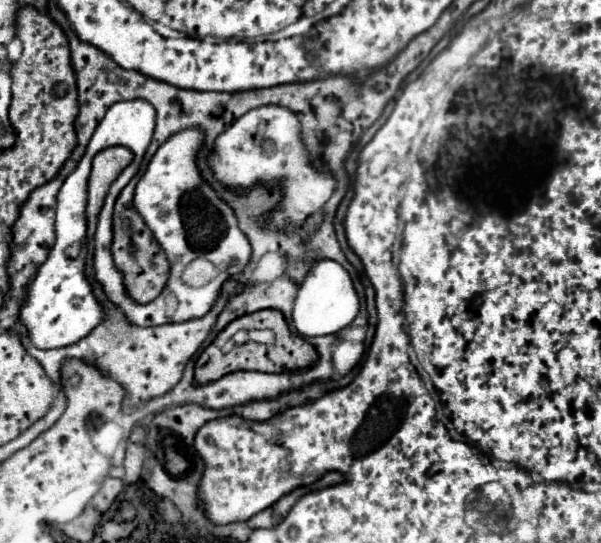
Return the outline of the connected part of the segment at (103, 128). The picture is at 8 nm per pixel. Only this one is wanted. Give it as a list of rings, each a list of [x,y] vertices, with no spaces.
[[[130,100],[130,102],[116,102],[98,124],[94,134],[106,134],[106,142],[118,142],[134,152],[134,158],[144,158],[156,124],[156,112],[146,100]]]

